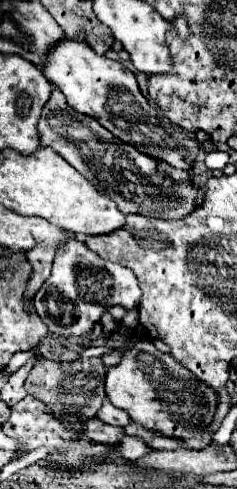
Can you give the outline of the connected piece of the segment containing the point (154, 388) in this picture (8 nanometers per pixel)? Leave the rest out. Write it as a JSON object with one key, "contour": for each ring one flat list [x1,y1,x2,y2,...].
{"contour":[[140,340,130,352,124,350,120,364,108,368,106,394,108,400,116,408,126,410,134,422,144,428,160,430,164,436,182,438,186,448,200,450,212,440,208,426,212,424,218,406,218,394,198,382,172,358,172,354,156,350,152,340]]}

